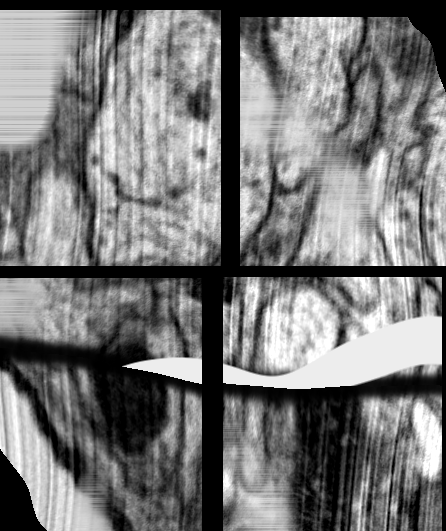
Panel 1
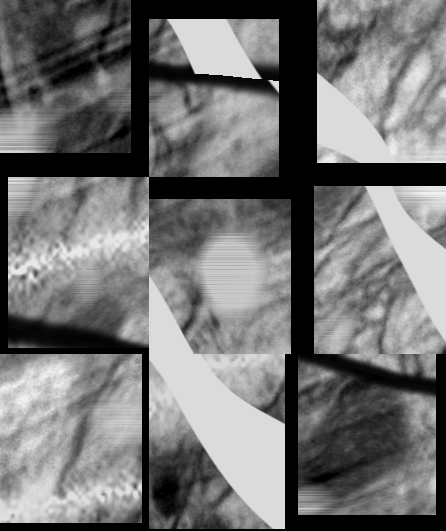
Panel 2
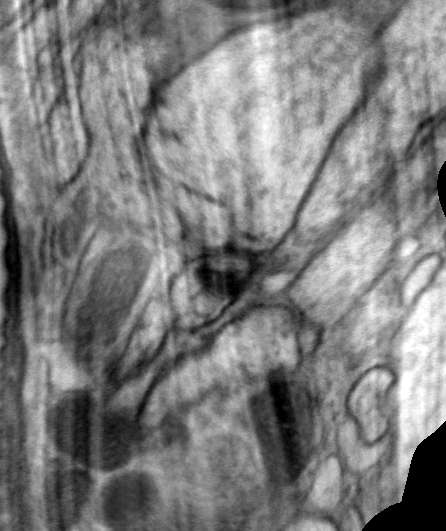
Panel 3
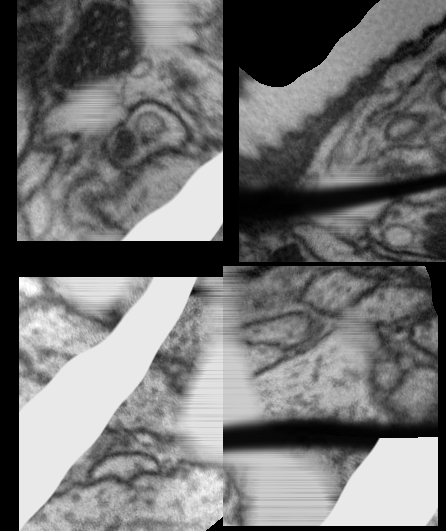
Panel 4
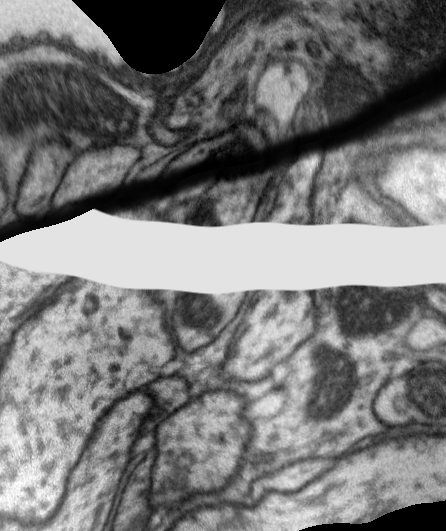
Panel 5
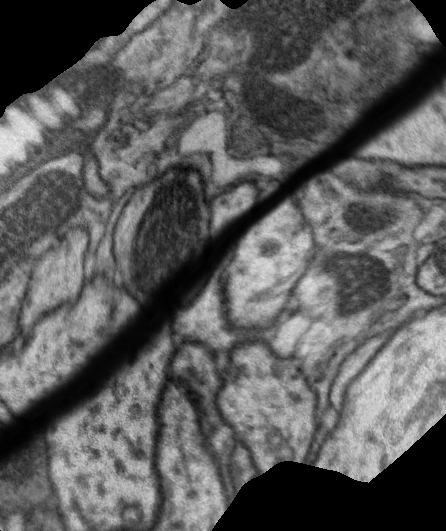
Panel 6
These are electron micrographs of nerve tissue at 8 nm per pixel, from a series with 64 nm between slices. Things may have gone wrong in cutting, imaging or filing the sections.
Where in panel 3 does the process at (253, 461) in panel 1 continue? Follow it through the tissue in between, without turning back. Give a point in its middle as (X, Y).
(266, 341)

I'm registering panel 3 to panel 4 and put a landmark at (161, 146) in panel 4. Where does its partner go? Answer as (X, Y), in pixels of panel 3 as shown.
(389, 393)

